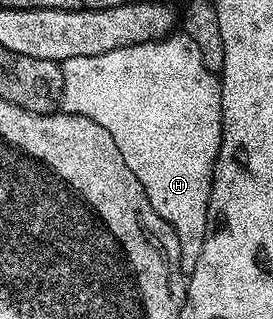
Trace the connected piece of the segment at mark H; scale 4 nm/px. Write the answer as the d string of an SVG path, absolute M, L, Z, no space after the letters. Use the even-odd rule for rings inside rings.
M170 33L164 37L155 38L148 43L136 43L123 49L115 49L111 53L99 53L95 57L71 57L61 63L63 73L63 93L61 98L68 114L87 117L90 123L103 125L109 134L109 139L115 141L117 154L123 157L126 168L139 181L143 194L148 198L152 209L158 213L162 220L175 229L178 239L179 253L181 254L181 270L188 273L195 269L195 261L199 261L199 253L203 249L205 230L207 229L207 205L209 194L213 188L213 167L217 164L217 154L221 148L221 81L220 78L207 65L203 65L203 53L199 53L199 45L191 41L191 37L184 33Z

